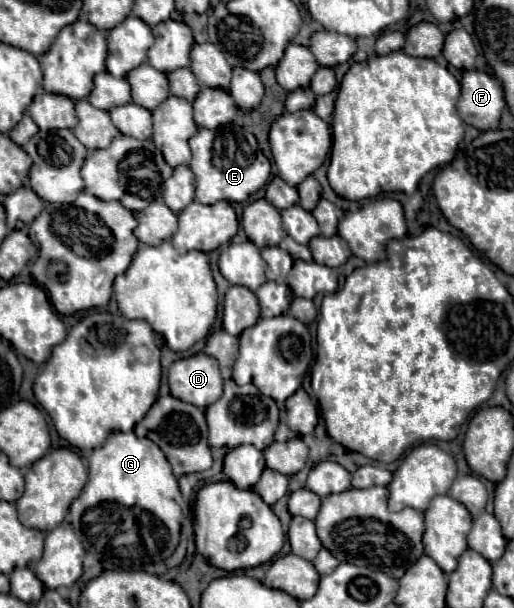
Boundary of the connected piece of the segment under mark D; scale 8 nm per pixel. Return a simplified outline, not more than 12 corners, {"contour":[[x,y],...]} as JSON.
{"contour":[[197,353],[169,369],[171,395],[209,407],[223,393],[219,361]]}

